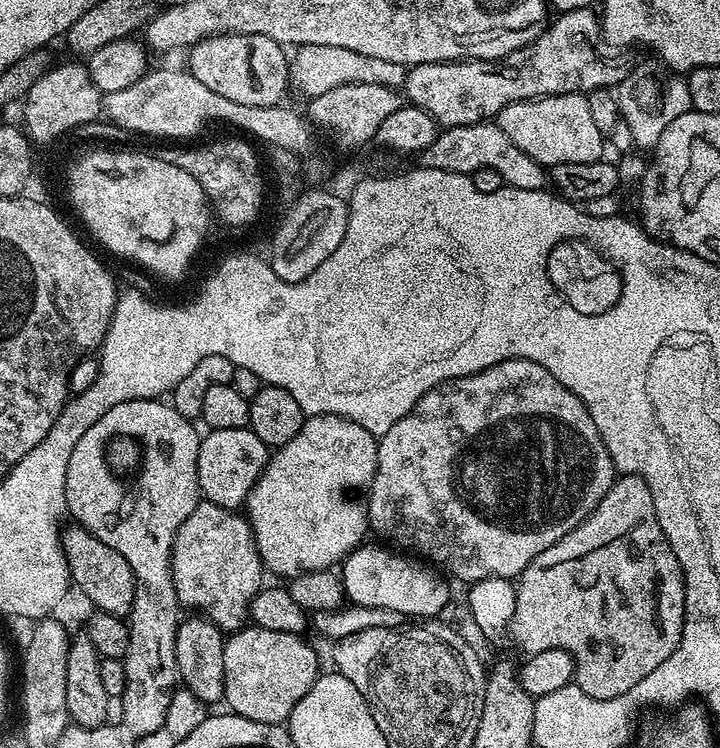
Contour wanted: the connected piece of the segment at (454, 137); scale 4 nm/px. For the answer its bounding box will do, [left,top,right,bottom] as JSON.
[418,122,550,190]

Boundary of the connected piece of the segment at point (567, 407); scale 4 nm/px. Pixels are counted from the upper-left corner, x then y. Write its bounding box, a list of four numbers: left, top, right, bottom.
[366,360,618,582]

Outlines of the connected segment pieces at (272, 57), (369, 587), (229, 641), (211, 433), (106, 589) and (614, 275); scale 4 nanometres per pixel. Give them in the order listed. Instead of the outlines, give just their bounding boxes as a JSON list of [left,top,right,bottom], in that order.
[[187,32,289,106],[342,543,450,618],[223,626,321,725],[198,428,270,510],[60,526,136,617],[548,242,624,314]]

